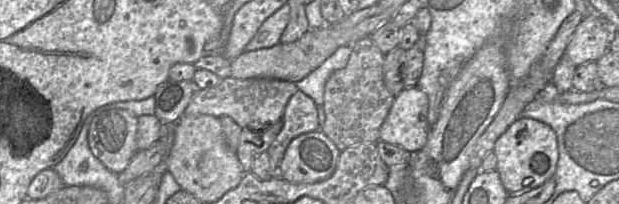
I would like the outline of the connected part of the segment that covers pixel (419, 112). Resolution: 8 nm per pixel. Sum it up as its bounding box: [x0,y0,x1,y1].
[379,86,431,152]

